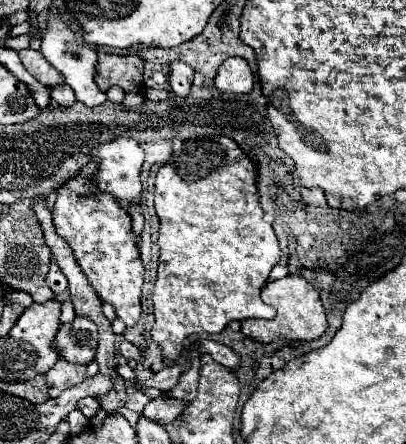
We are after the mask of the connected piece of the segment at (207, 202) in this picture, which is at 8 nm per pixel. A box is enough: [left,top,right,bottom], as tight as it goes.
[151,136,281,360]

